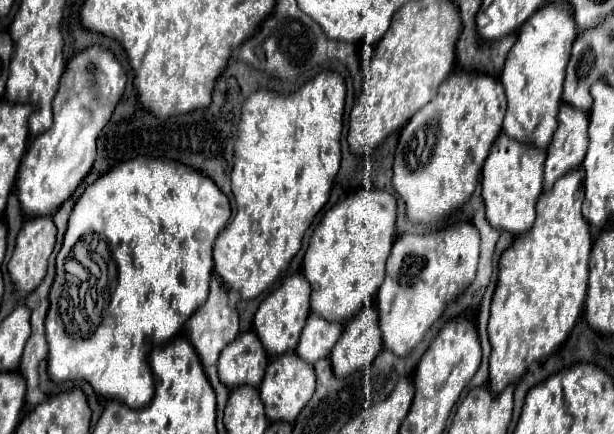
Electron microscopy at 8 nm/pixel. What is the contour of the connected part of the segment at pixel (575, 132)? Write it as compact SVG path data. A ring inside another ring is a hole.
M572 104L560 106L558 130L546 152L544 170L544 190L550 190L560 176L568 170L580 168L584 154L588 150L588 116ZM550 158L550 162L548 162Z

